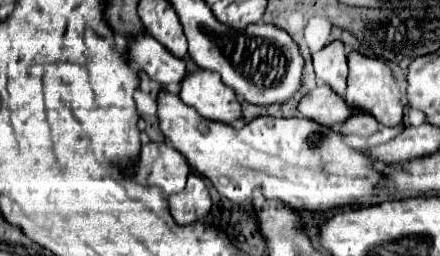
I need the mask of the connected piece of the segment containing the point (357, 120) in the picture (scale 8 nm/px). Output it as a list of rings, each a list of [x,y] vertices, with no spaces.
[[[354,111],[354,113],[350,115],[350,119],[346,119],[346,121],[338,127],[338,131],[340,131],[342,135],[354,133],[354,135],[360,135],[360,137],[370,137],[372,133],[378,131],[378,121],[376,121],[370,113]]]

